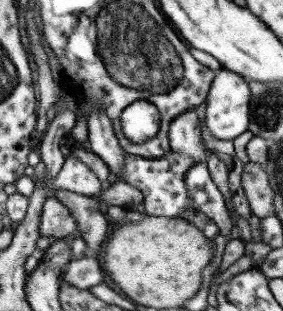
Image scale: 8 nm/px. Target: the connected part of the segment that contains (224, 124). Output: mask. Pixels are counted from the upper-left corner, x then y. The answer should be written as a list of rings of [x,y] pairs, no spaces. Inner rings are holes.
[[[223,68],[217,71],[206,98],[206,125],[213,138],[234,141],[248,130],[250,94],[244,77]]]

